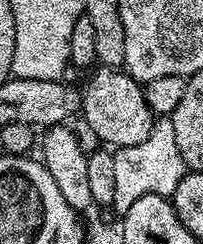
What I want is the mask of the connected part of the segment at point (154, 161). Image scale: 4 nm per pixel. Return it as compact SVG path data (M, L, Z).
M157 120L153 123L151 136L139 144L120 147L114 153L115 162L115 198L112 209L124 216L143 196L163 196L169 198L179 188L179 180L187 173L183 156L179 156L179 144L175 144L175 128L172 121Z

